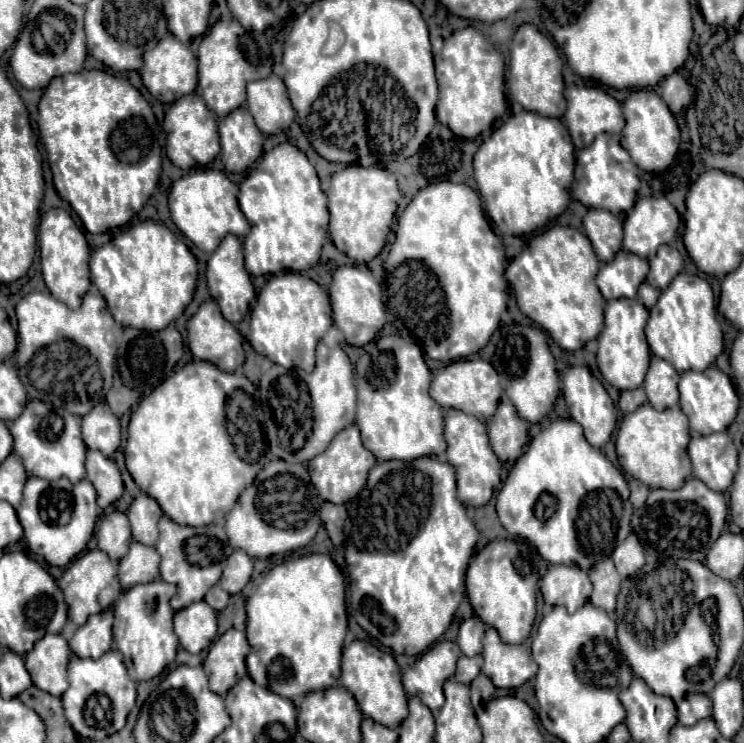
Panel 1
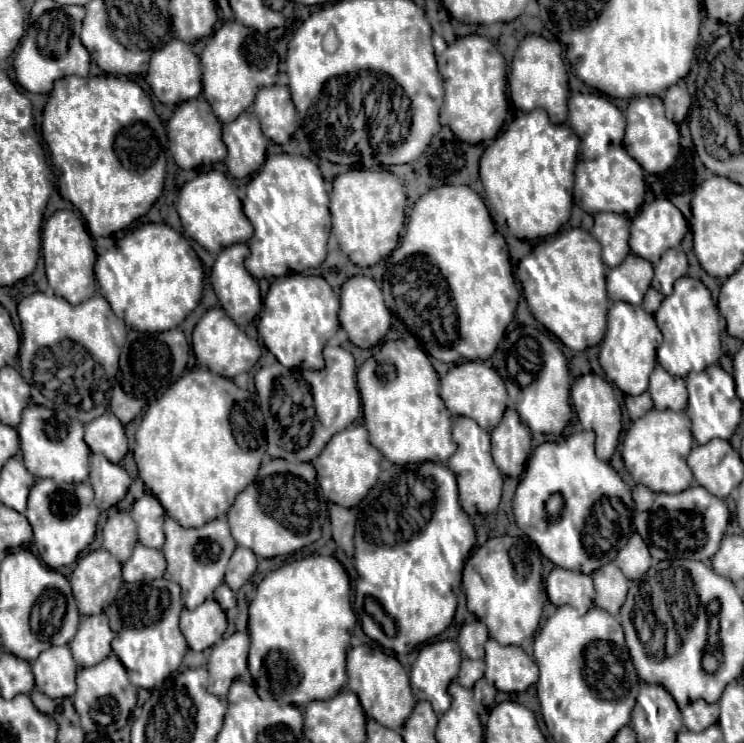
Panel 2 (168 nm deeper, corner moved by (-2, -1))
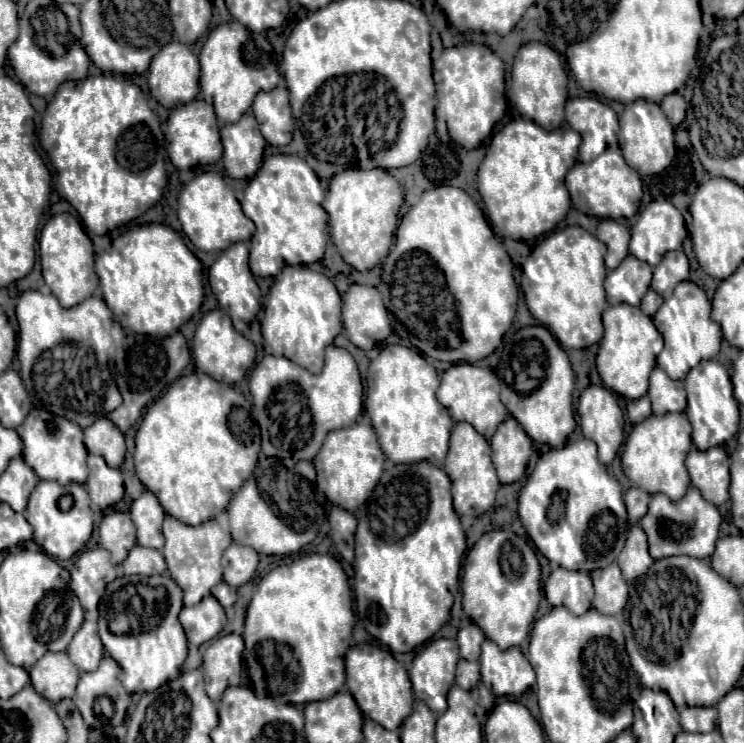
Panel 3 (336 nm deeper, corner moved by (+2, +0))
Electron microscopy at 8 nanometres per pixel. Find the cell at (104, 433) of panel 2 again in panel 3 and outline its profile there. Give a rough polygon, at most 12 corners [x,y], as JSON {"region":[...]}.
{"region":[[107,418],[85,428],[85,446],[113,468],[125,458],[125,438]]}

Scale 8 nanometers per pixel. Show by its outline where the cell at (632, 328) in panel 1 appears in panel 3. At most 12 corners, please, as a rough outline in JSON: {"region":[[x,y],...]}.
{"region":[[637,306],[603,312],[597,370],[631,400],[645,396],[661,338]]}

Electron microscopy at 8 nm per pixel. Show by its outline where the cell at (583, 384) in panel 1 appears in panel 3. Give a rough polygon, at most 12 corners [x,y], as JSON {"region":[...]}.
{"region":[[589,386],[579,396],[583,436],[609,466],[625,424],[615,394]]}

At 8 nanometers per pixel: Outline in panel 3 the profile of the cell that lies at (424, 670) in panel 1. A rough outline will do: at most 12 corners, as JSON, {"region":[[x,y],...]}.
{"region":[[437,638],[409,670],[415,698],[443,714],[459,660],[457,642]]}

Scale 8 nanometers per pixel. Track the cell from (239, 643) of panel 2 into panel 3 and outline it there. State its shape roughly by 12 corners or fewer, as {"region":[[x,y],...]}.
{"region":[[215,638],[203,654],[205,690],[219,702],[241,676],[243,638]]}

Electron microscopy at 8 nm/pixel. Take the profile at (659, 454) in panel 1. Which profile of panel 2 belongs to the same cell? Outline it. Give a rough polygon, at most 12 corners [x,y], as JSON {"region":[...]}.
{"region":[[651,409],[627,429],[625,469],[681,493],[693,481],[689,417]]}

